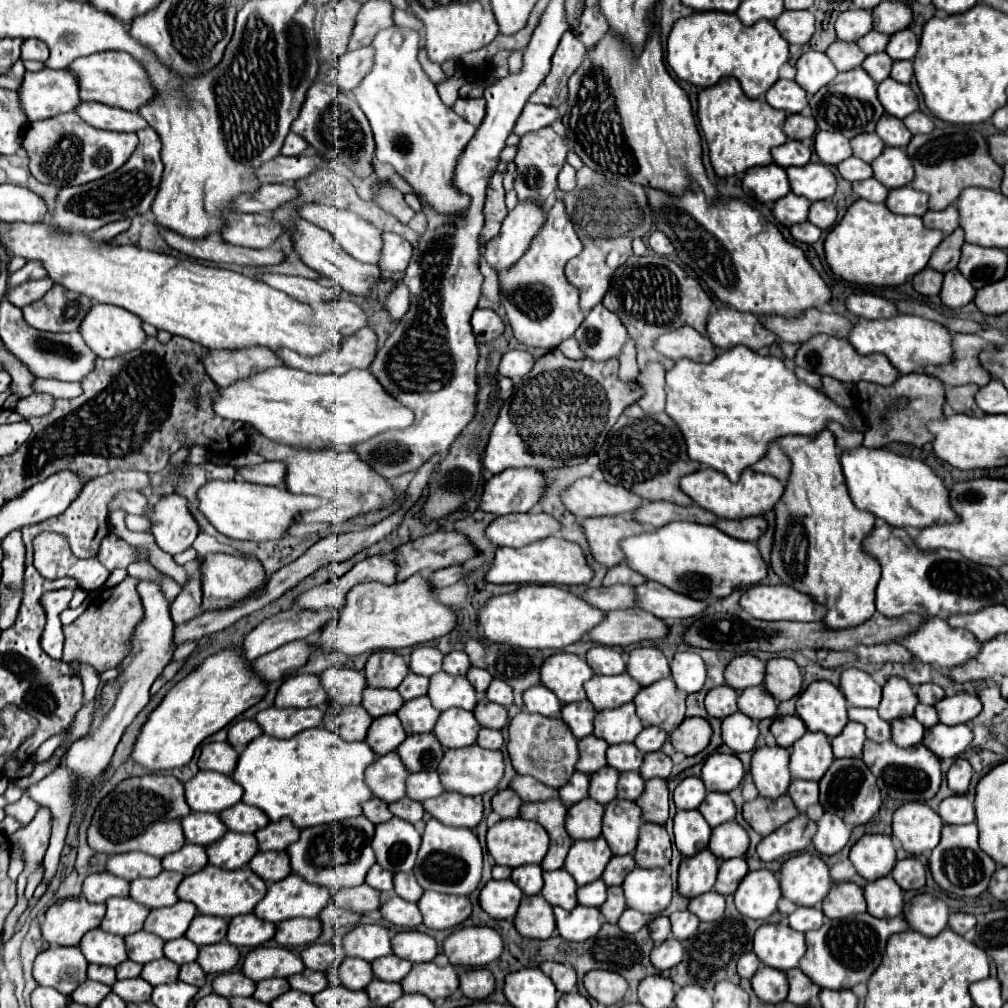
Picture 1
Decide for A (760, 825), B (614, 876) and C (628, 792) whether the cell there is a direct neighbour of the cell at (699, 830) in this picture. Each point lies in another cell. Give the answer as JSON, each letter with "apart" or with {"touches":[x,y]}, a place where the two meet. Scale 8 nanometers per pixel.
{"A":"apart","B":"apart","C":"apart"}

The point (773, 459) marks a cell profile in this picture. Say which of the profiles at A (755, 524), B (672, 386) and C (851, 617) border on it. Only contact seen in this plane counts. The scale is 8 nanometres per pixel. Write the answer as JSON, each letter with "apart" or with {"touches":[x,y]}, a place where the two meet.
{"A":"apart","B":{"touches":[764,454]},"C":{"touches":[788,458]}}

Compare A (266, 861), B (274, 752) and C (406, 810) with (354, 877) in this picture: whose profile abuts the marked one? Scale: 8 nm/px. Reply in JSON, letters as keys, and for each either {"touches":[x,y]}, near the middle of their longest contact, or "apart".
{"A":{"touches":[289,860]},"B":{"touches":[331,822]},"C":"apart"}

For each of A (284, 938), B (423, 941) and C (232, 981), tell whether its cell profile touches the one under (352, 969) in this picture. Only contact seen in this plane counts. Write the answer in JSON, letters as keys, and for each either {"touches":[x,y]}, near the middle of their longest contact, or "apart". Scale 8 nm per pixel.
{"A":"apart","B":"apart","C":"apart"}

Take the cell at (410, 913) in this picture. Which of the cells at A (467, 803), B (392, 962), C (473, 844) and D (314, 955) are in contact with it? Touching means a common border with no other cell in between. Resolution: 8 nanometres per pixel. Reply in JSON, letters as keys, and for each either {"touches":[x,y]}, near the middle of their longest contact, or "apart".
{"A":"apart","B":"apart","C":"apart","D":"apart"}

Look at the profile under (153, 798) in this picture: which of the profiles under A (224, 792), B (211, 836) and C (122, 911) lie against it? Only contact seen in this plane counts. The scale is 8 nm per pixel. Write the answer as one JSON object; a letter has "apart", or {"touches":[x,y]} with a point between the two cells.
{"A":{"touches":[185,798]},"B":{"touches":[182,826]},"C":"apart"}

